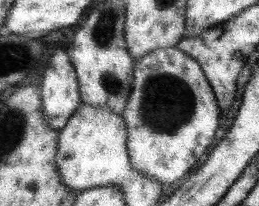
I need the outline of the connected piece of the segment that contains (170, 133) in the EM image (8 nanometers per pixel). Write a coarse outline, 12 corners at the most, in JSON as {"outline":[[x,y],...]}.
{"outline":[[197,60],[134,62],[131,168],[177,185],[219,128]]}

